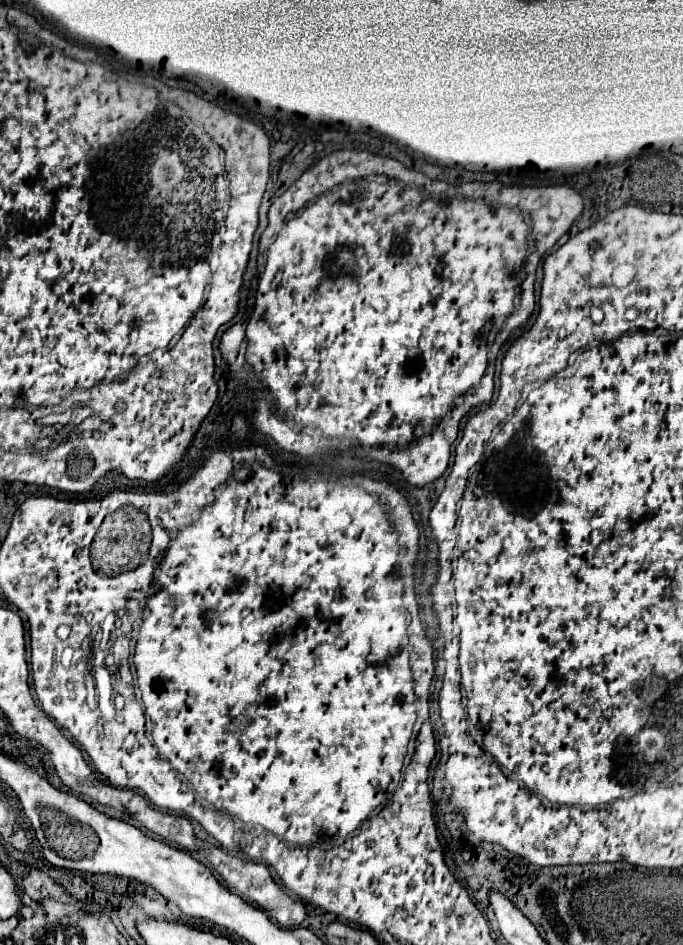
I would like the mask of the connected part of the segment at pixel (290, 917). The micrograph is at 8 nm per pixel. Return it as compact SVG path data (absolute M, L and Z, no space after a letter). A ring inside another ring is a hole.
M210 845L210 853L206 853L206 857L210 857L212 867L220 873L220 877L226 881L228 887L236 889L242 897L250 899L252 903L256 903L268 917L272 917L280 927L298 927L304 919L304 905L300 905L298 901L290 899L272 879L268 867L264 863L254 863L254 861L244 861L238 857L228 855L226 851L222 851L220 847Z

